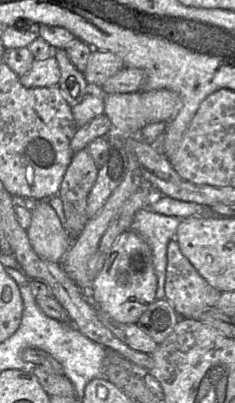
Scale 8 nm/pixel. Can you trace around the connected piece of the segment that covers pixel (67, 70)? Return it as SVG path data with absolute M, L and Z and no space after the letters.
M64 49L53 50L53 55L61 72L58 87L65 100L73 107L79 104L92 91L92 87L70 61Z

